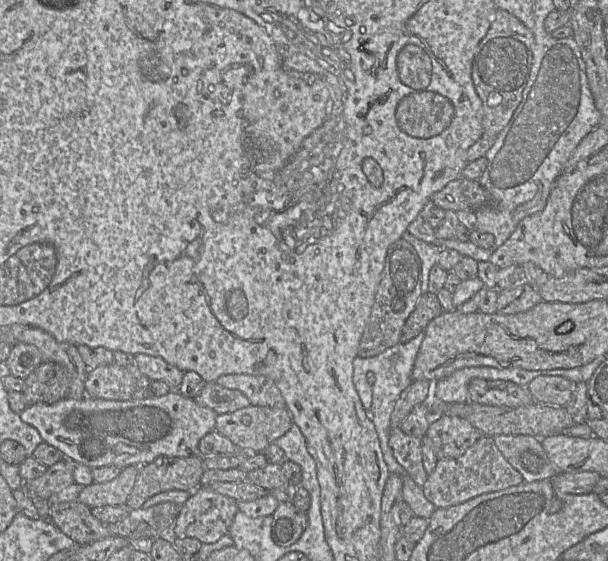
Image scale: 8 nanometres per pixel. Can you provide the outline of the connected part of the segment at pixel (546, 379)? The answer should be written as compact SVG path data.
M540 375L527 386L527 391L535 401L566 407L572 398L574 384L563 376Z

